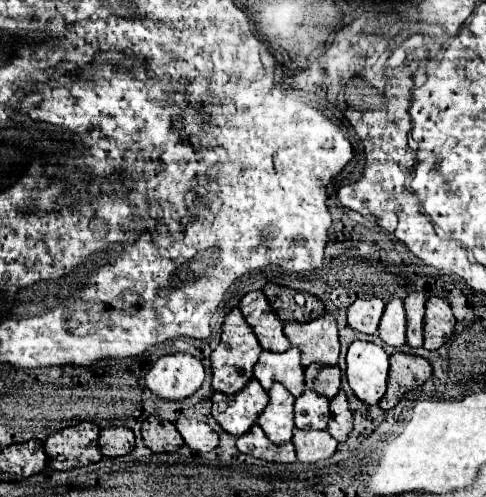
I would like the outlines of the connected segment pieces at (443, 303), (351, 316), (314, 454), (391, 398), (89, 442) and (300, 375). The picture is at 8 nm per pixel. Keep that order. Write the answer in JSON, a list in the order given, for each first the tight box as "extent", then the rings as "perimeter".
[{"extent":[424,297,456,351],"perimeter":[[[430,297],[426,303],[426,319],[424,319],[424,347],[434,351],[440,349],[452,335],[456,319],[446,299]]]},{"extent":[348,297,386,335],"perimeter":[[[378,297],[358,299],[352,303],[352,307],[348,307],[348,325],[356,331],[372,335],[380,325],[384,307],[386,307],[386,303]]]},{"extent":[292,429,338,463],"perimeter":[[[294,429],[292,443],[296,447],[298,461],[314,463],[320,459],[330,457],[336,451],[338,441],[328,431],[314,431],[314,429]]]},{"extent":[378,353,432,409],"perimeter":[[[394,353],[390,357],[388,391],[378,405],[382,409],[392,409],[408,391],[420,387],[430,375],[432,375],[432,365],[424,357]]]},{"extent":[46,421,102,471],"perimeter":[[[80,421],[72,427],[56,431],[46,439],[48,465],[58,471],[68,471],[102,459],[98,447],[100,427],[88,421]]]},{"extent":[254,347,304,397],"perimeter":[[[290,347],[284,353],[262,351],[254,365],[254,377],[268,391],[274,381],[280,381],[294,397],[304,391],[304,367],[300,363],[300,351]]]}]

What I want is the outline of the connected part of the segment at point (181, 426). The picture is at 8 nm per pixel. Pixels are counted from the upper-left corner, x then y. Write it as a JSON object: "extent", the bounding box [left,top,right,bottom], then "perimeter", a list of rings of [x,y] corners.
{"extent":[176,417,218,451],"perimeter":[[[180,417],[176,421],[176,429],[180,431],[184,443],[190,449],[200,449],[200,451],[212,451],[218,445],[218,433],[212,431],[212,427],[204,421],[198,419],[188,419]]]}

